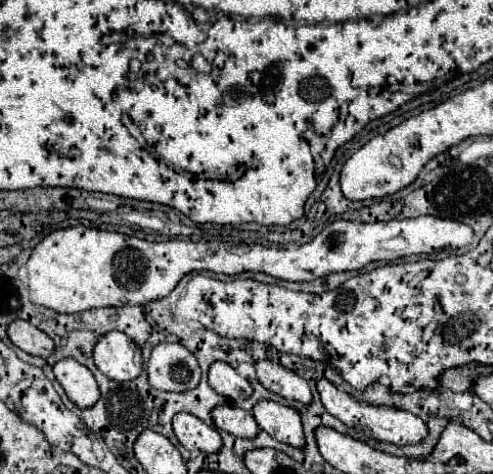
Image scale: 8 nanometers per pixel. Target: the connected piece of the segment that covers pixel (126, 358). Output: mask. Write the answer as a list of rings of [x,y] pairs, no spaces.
[[[122,331],[104,333],[94,347],[96,367],[114,381],[132,381],[142,373],[136,363],[138,347]]]

